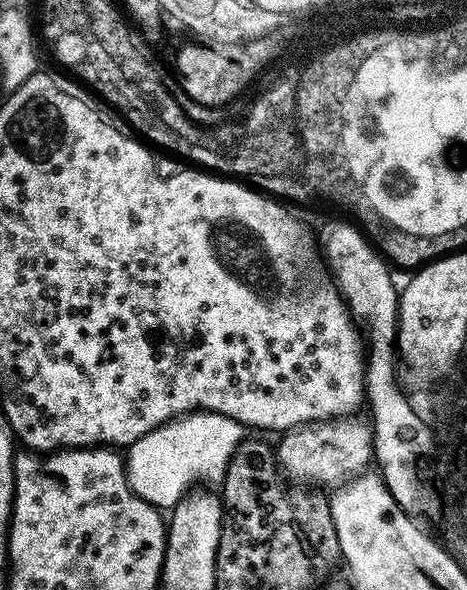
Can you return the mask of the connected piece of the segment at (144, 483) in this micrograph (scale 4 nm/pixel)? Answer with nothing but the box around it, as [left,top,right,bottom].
[126,411,245,511]

